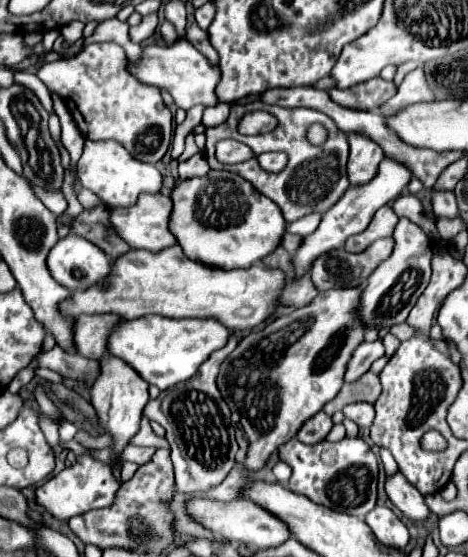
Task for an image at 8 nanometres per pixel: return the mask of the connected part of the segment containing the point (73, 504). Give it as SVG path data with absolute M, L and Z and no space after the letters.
M84 455L80 457L72 467L66 467L56 477L46 481L36 491L36 501L46 507L54 517L58 519L70 519L78 513L84 513L86 509L100 509L106 505L112 505L116 499L116 491L120 487L120 481L112 475L110 465L102 461L94 461L92 457Z

